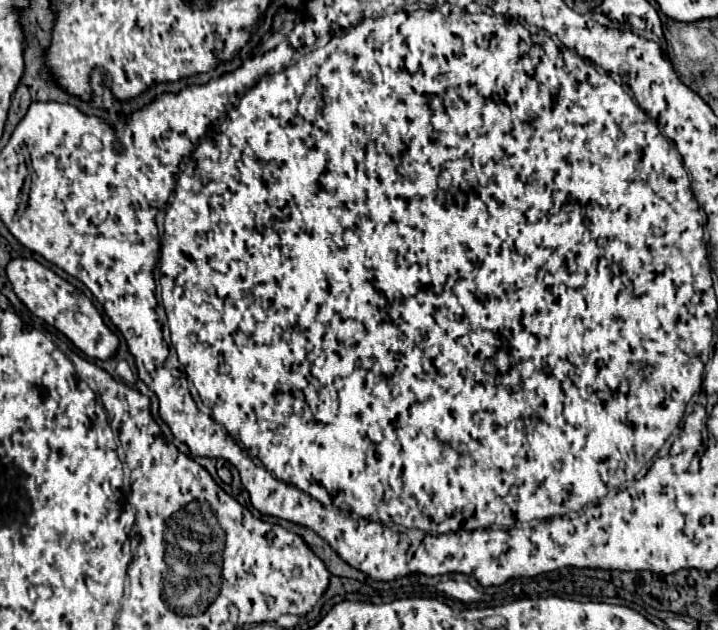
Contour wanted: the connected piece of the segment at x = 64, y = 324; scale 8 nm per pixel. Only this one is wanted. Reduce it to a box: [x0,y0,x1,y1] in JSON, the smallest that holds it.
[5,257,119,359]

